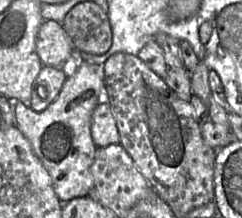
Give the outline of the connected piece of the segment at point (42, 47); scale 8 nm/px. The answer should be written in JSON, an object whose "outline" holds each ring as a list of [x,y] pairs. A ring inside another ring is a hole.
{"outline":[[[44,21],[36,36],[36,52],[43,66],[62,68],[74,51],[61,23]]]}

